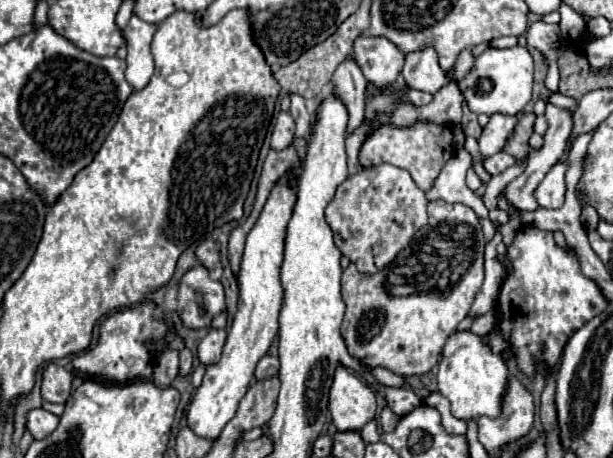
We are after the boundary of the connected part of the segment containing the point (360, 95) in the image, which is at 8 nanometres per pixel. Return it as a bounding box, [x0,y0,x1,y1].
[332,54,366,134]

